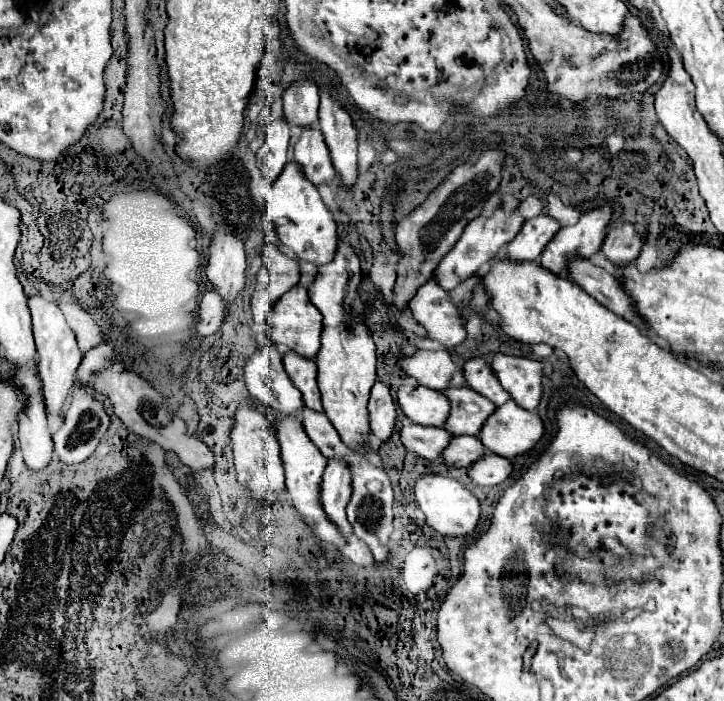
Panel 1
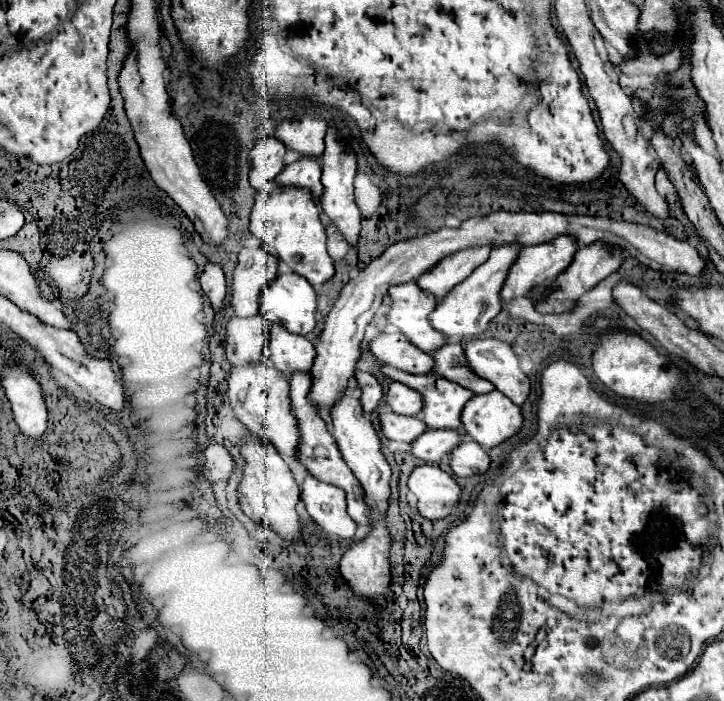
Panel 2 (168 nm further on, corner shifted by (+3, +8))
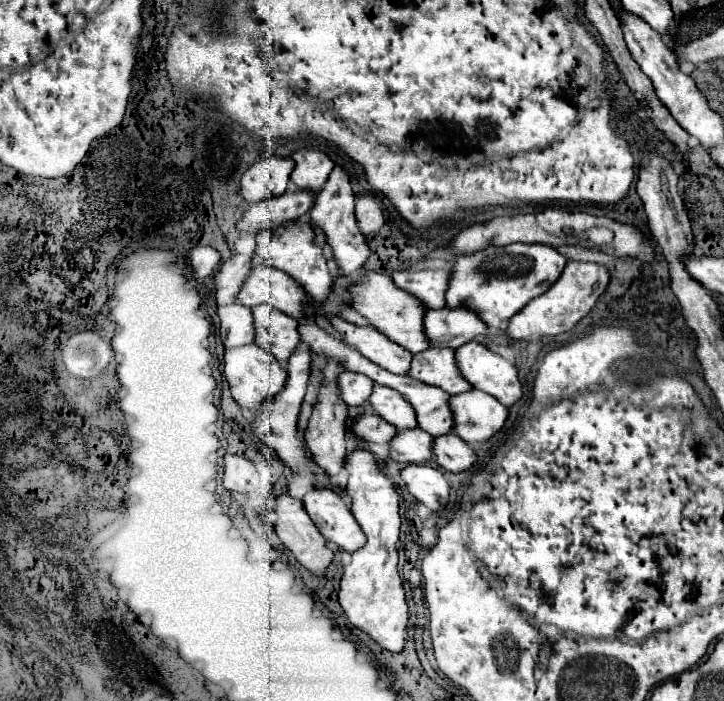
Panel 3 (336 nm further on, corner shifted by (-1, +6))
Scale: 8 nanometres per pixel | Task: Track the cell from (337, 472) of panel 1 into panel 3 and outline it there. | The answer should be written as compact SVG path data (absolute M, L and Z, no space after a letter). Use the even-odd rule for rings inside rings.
M312 489L302 497L302 501L318 531L328 541L334 541L340 549L356 551L366 543L358 521L338 493L326 489Z

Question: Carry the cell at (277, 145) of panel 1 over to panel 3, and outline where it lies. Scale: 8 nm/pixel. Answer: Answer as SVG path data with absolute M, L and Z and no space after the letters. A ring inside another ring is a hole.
M266 157L248 167L242 175L242 195L248 203L278 197L286 191L294 161L290 157Z

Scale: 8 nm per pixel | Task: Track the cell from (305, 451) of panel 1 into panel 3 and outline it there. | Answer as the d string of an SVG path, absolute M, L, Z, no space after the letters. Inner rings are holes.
M244 345L240 349L226 349L224 355L224 375L230 383L230 393L234 397L234 401L242 407L248 409L250 413L258 413L260 405L264 401L268 401L272 395L278 395L288 379L286 369L272 357L268 355L264 349L260 349L260 345Z

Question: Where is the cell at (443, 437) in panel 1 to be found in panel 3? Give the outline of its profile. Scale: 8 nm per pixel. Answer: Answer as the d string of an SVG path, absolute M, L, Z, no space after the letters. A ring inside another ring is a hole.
M364 413L354 421L354 433L370 443L388 443L396 435L396 427L376 417L376 413Z

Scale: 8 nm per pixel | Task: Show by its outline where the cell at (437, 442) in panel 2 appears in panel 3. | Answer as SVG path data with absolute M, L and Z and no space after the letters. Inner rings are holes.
M422 429L398 433L392 439L392 459L404 463L426 463L432 459L432 441L434 437Z

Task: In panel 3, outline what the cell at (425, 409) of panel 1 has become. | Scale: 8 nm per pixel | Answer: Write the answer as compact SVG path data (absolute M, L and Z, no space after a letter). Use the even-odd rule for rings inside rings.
M374 385L370 405L376 415L384 417L388 423L399 429L399 432L416 427L416 413L412 413L412 405L408 405L408 401L404 401L394 389Z

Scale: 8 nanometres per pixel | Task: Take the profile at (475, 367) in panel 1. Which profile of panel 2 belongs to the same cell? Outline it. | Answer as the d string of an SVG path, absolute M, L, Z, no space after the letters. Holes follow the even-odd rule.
M446 343L442 347L438 347L432 353L434 359L434 367L432 373L450 379L462 387L468 387L468 391L472 393L486 393L486 391L494 391L492 383L488 383L486 379L482 381L478 375L474 375L470 371L470 367L466 365L464 359L464 349L460 343Z

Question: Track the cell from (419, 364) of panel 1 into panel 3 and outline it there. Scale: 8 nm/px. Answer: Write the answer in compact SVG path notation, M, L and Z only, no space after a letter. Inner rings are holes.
M340 317L332 319L332 327L342 335L342 339L354 345L364 357L388 369L390 373L408 373L412 363L412 353L394 341L388 341L384 333L372 327L358 327Z

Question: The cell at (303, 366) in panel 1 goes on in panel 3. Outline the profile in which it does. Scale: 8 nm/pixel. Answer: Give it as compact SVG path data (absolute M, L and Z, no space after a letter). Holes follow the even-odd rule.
M258 305L252 309L256 345L272 353L280 363L288 363L292 353L302 345L296 321L272 305Z

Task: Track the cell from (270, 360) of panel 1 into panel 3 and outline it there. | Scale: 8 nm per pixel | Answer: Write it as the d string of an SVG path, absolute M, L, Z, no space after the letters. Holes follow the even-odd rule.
M224 305L218 307L220 317L220 331L226 331L222 341L226 349L234 349L240 345L254 343L254 329L252 329L252 311L246 305Z

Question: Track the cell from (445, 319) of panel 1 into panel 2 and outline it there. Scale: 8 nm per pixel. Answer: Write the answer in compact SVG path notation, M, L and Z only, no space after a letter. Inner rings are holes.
M402 283L392 285L388 289L390 305L386 319L396 325L406 339L416 345L418 349L432 353L436 347L442 347L446 339L442 335L436 335L428 323L428 311L436 305L436 299L428 295L426 291L420 291L416 283Z

